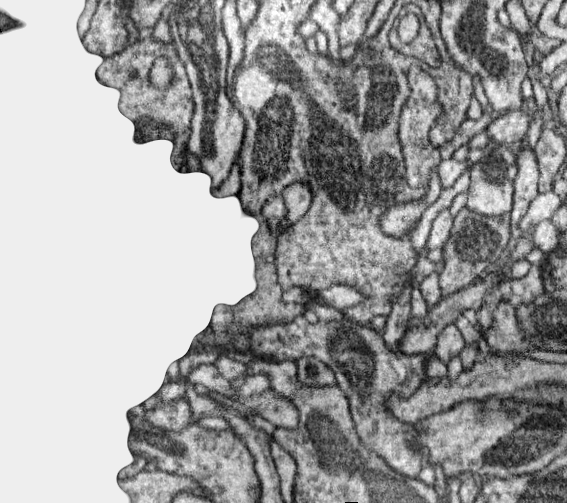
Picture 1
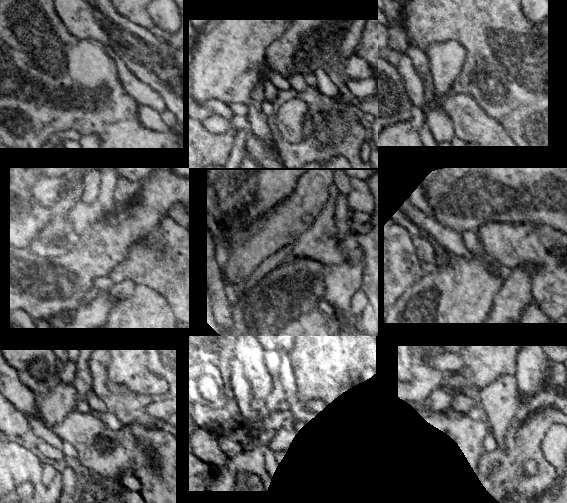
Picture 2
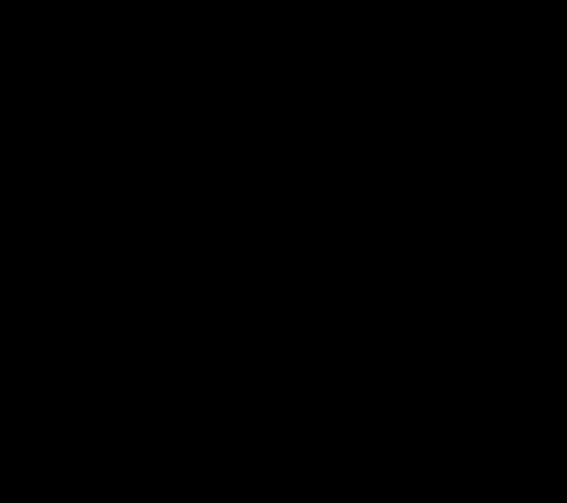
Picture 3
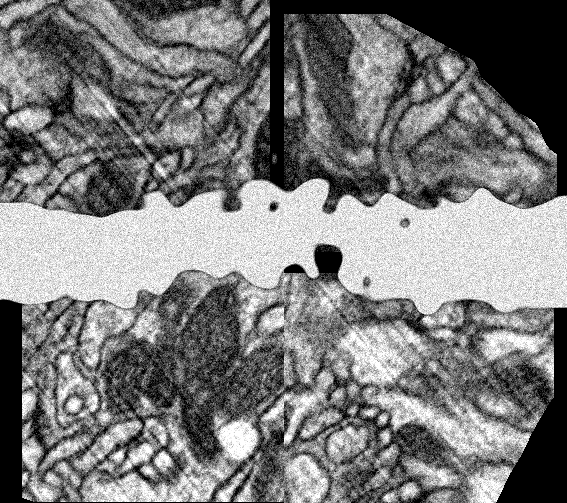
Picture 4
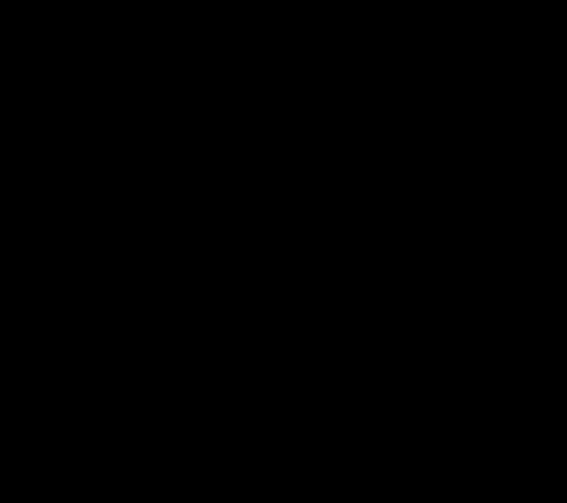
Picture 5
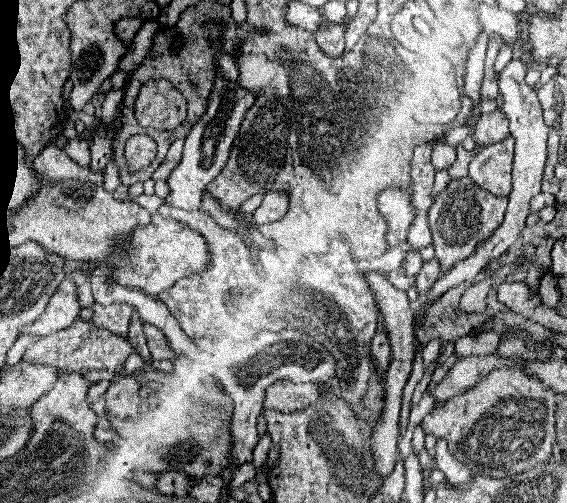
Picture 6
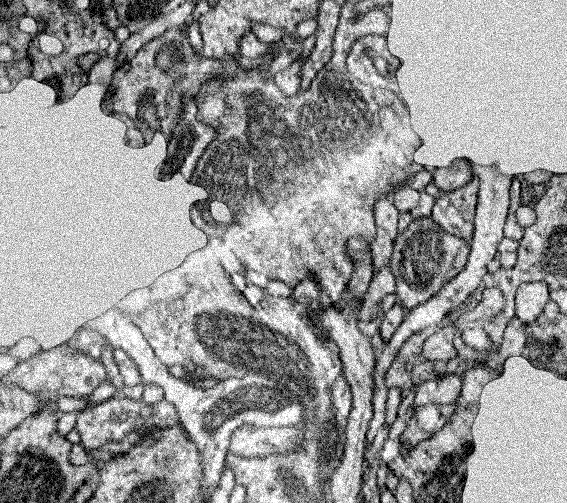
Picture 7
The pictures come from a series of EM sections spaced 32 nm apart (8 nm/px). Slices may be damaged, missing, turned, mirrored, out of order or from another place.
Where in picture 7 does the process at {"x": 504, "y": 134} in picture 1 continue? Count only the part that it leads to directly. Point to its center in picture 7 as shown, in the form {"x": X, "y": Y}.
{"x": 453, "y": 174}

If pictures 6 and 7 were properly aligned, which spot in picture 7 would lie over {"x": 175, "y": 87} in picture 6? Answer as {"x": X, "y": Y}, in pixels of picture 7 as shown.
{"x": 132, "y": 123}

